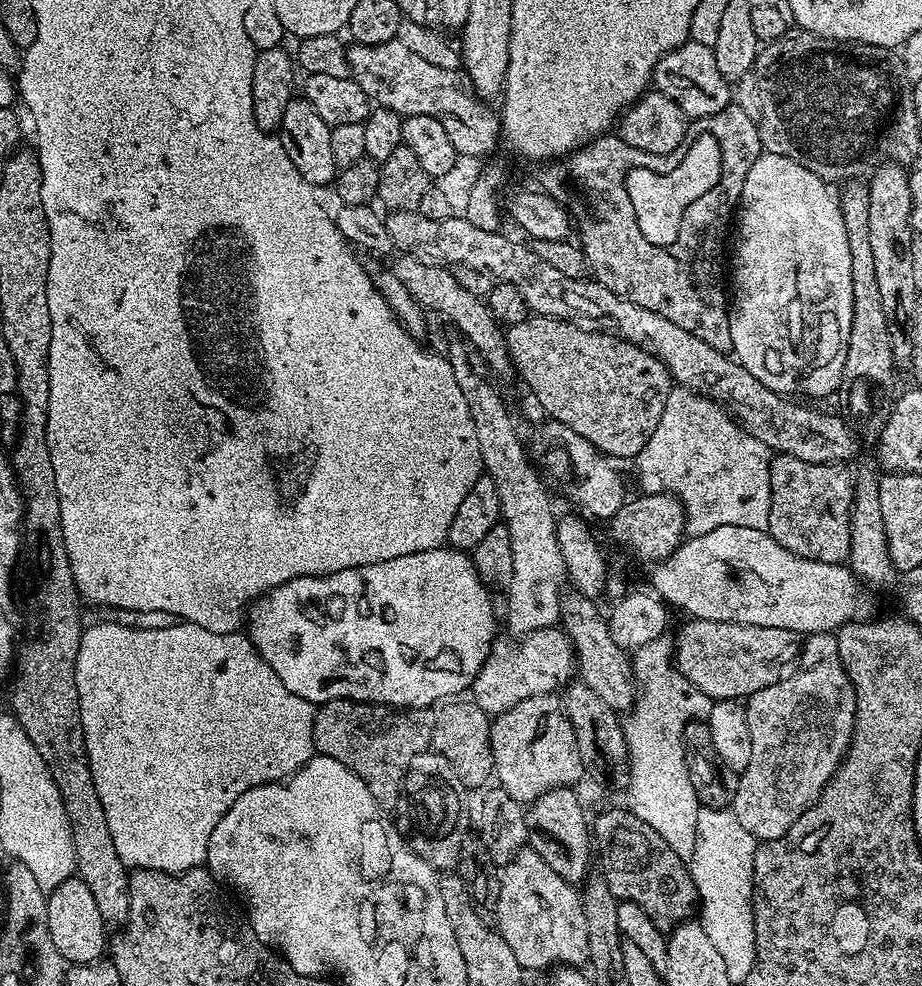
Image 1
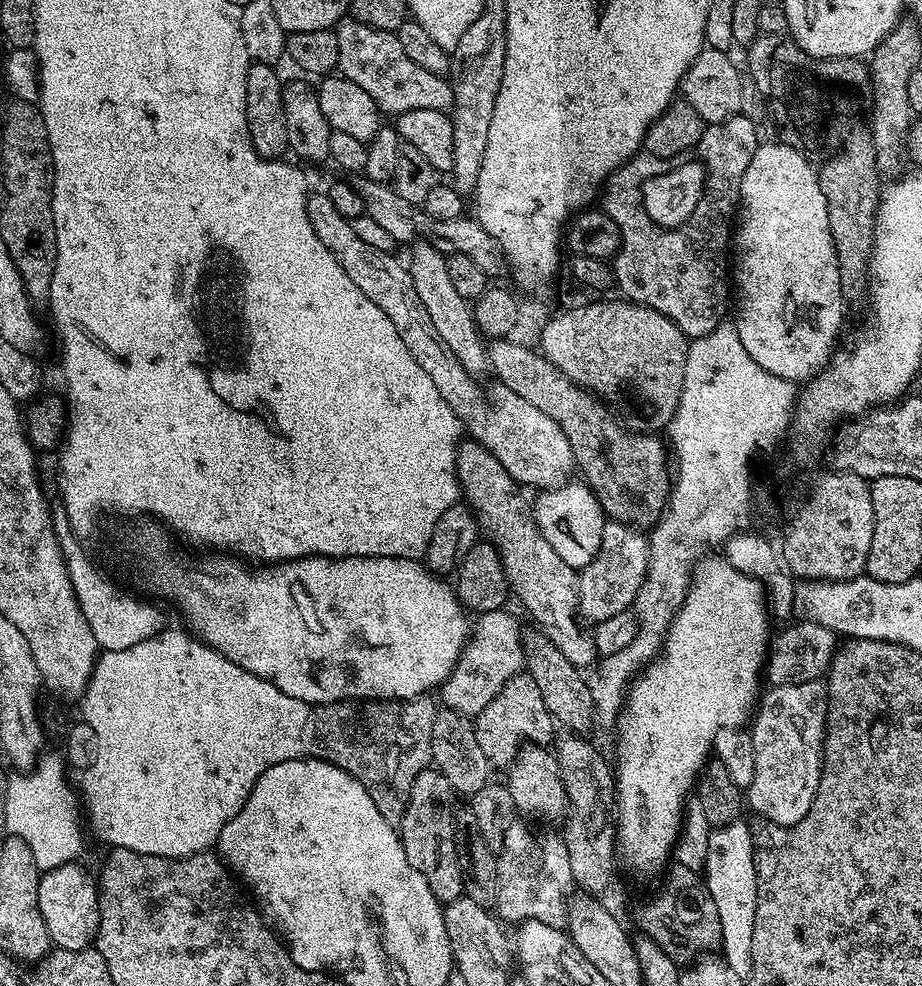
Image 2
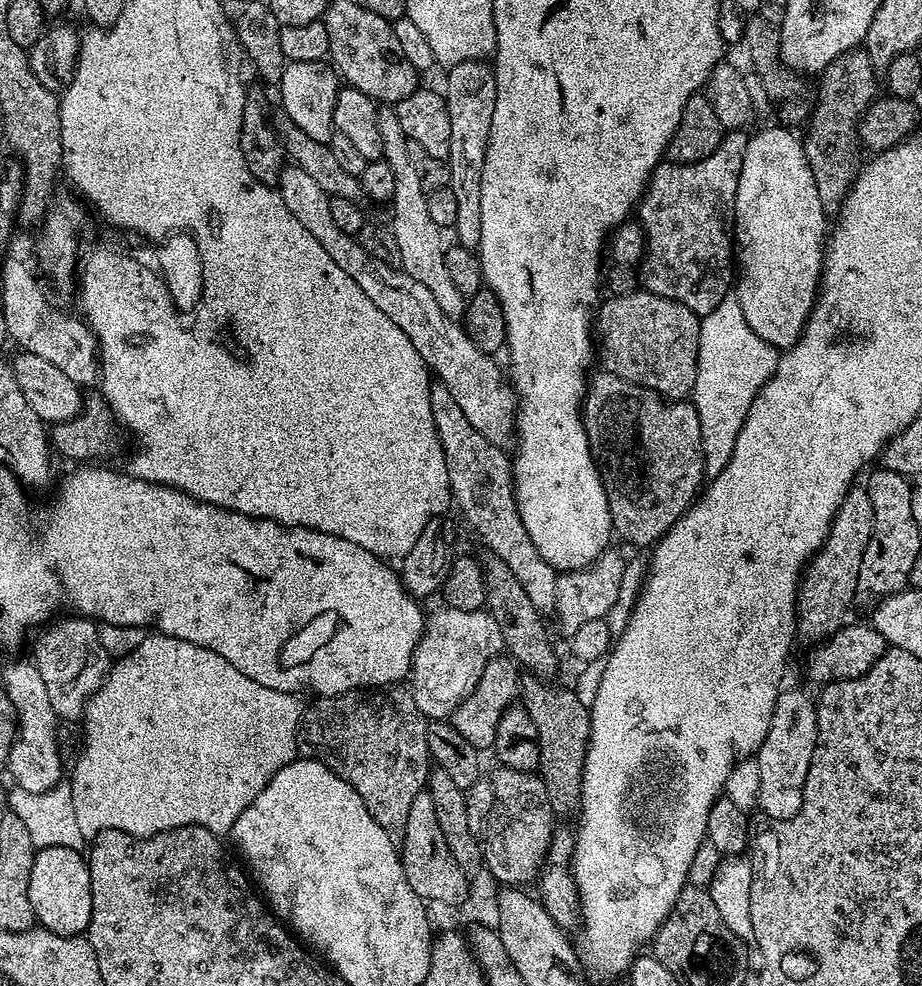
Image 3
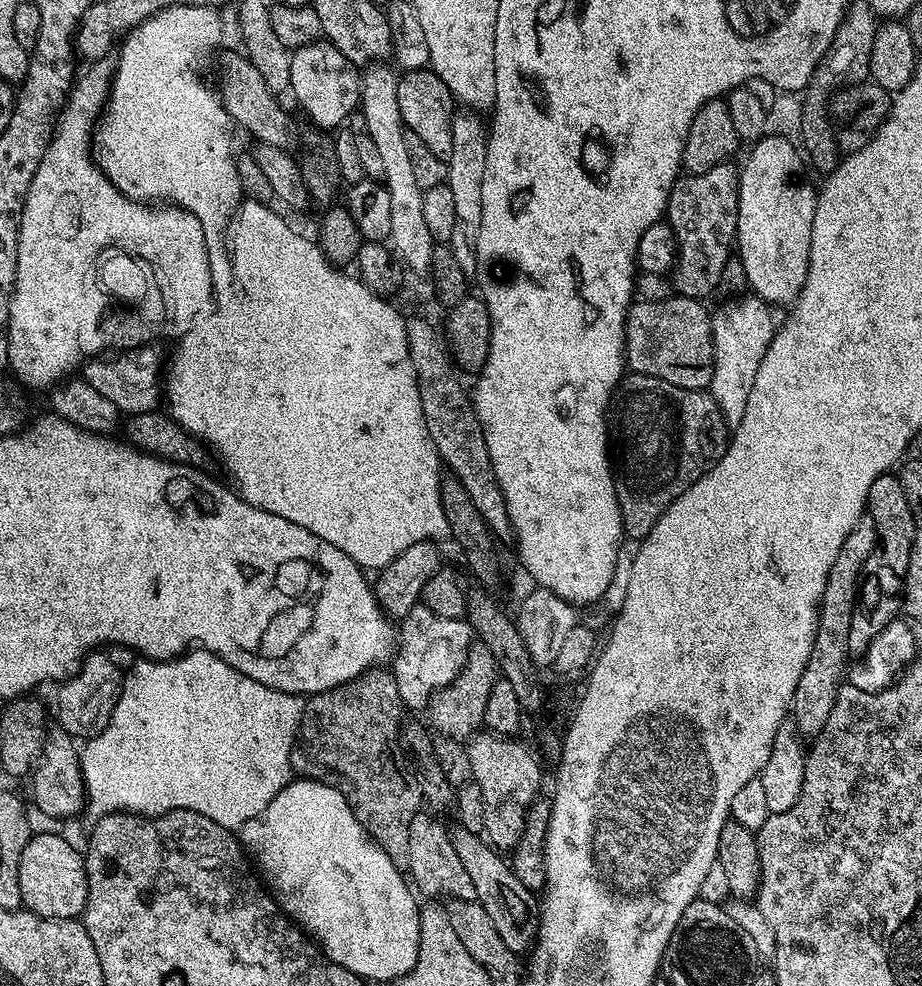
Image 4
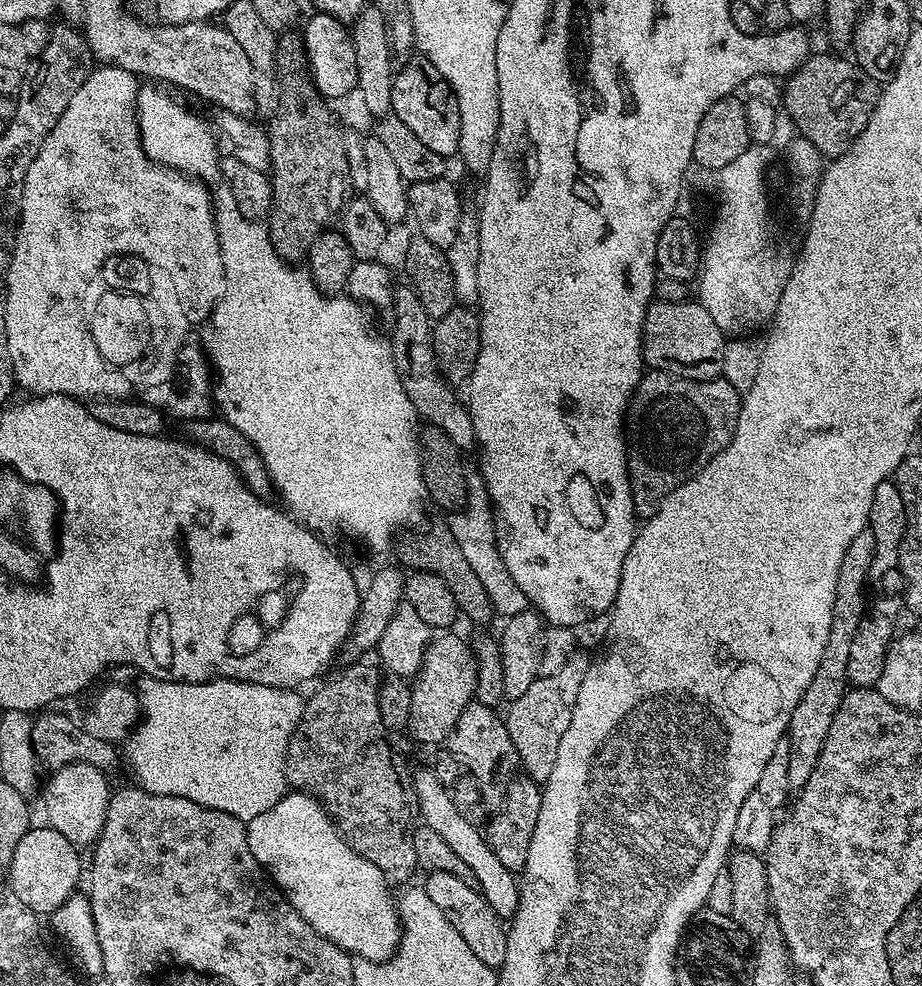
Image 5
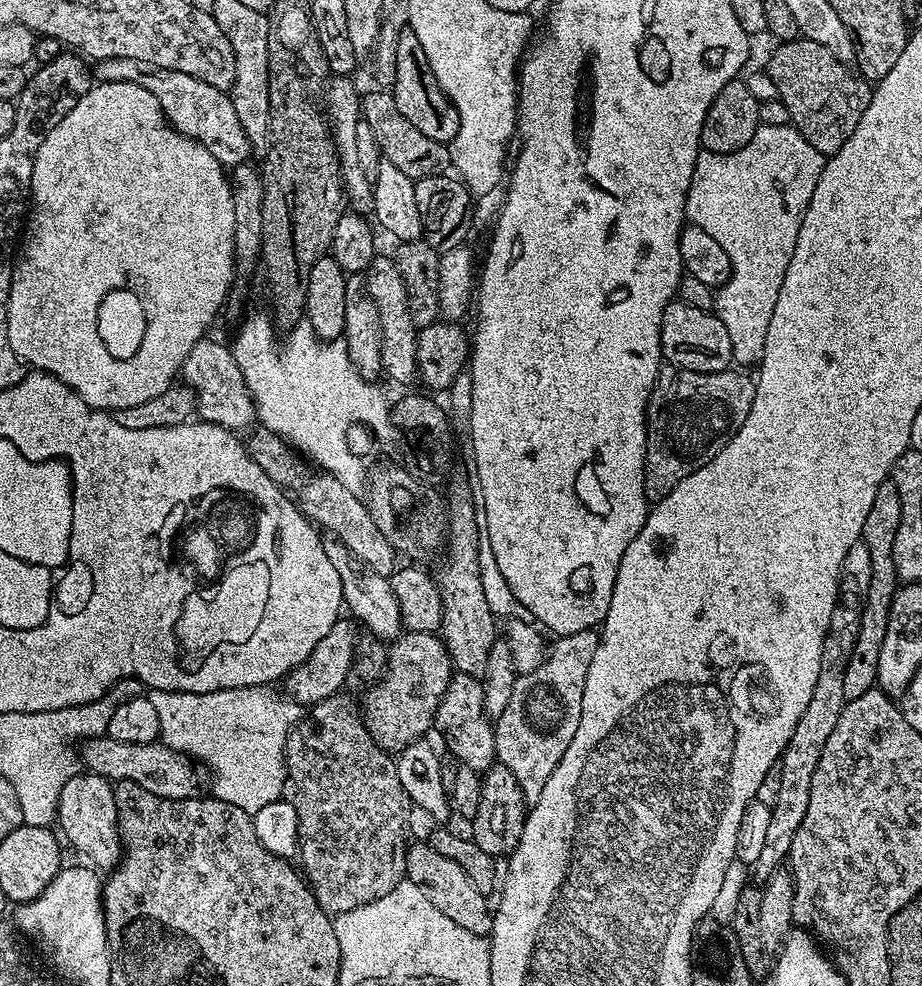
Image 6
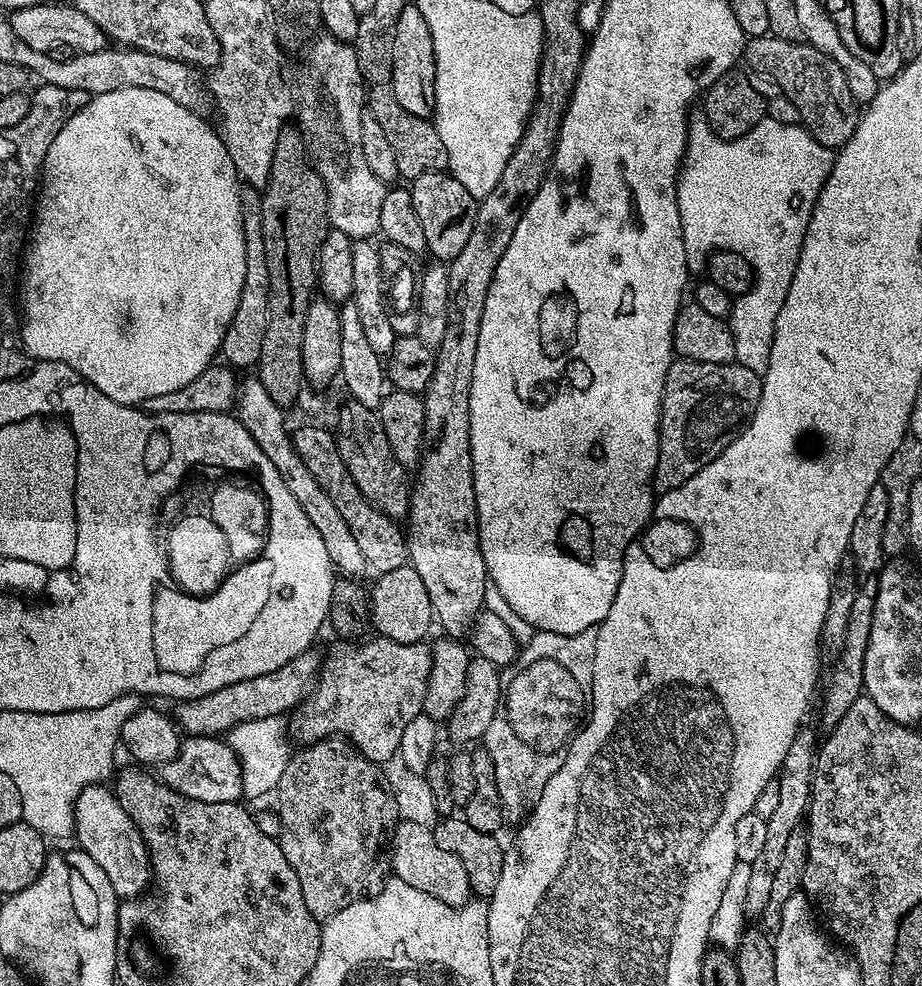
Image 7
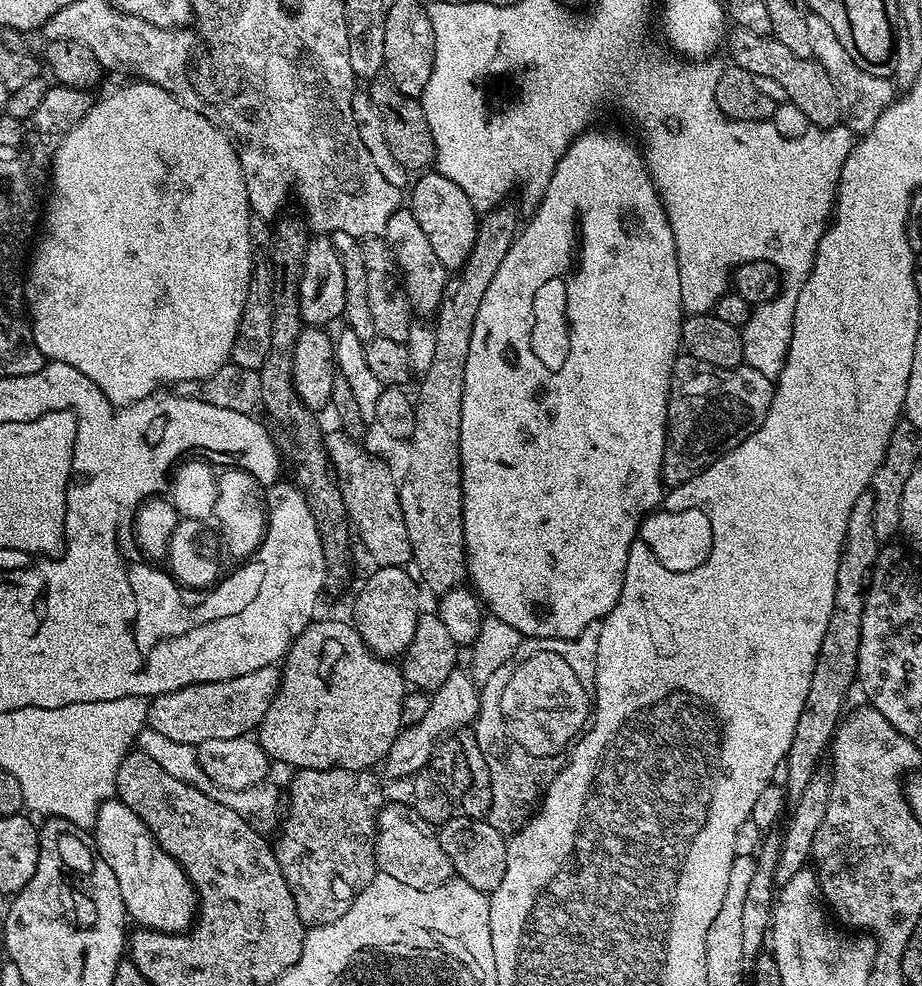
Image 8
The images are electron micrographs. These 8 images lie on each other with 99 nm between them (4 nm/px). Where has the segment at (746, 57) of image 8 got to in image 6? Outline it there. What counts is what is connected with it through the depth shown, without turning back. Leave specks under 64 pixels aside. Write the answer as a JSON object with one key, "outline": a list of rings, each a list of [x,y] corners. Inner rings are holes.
{"outline":[[[797,38],[777,43],[775,46],[777,48],[773,50],[772,57],[768,60],[766,71],[770,78],[774,78],[774,86],[778,86],[778,99],[790,111],[791,125],[799,130],[814,150],[818,150],[825,158],[832,156],[854,132],[858,119],[865,113],[872,97],[871,83],[854,73],[849,65],[841,62],[836,55],[826,49],[826,46],[821,46],[818,42]]]}

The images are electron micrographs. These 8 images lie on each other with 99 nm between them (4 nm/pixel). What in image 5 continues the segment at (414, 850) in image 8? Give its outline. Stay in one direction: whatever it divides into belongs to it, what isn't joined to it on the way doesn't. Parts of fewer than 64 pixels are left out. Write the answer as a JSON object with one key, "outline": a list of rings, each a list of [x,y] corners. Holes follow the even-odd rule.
{"outline":[[[428,872],[425,877],[422,881],[424,892],[430,894],[434,906],[438,906],[438,910],[442,910],[446,918],[450,918],[454,930],[458,930],[458,934],[466,938],[466,946],[470,946],[470,950],[474,950],[474,955],[482,962],[486,962],[486,966],[494,970],[500,969],[506,958],[508,934],[502,919],[491,908],[482,892],[473,887],[469,881],[454,874]]]}

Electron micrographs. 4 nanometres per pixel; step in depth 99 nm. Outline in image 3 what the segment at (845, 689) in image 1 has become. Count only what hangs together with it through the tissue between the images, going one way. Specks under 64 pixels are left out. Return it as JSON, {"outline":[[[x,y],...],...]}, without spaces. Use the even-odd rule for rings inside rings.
{"outline":[[[781,691],[774,706],[772,725],[754,759],[758,766],[758,808],[769,820],[789,820],[798,814],[802,790],[816,745],[816,705],[804,692]]]}

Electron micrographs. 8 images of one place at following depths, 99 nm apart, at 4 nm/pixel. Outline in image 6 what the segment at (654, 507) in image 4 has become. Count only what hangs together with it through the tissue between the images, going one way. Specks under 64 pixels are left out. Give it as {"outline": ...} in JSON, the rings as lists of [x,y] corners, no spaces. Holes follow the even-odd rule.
{"outline":[[[671,366],[661,367],[660,378],[656,381],[656,388],[648,399],[648,429],[646,430],[646,458],[644,459],[644,492],[648,495],[649,501],[655,502],[666,498],[682,478],[694,474],[746,422],[746,414],[750,414],[750,406],[754,406],[754,394],[756,386],[753,377],[743,376],[740,372],[729,370],[726,372],[685,372]]]}

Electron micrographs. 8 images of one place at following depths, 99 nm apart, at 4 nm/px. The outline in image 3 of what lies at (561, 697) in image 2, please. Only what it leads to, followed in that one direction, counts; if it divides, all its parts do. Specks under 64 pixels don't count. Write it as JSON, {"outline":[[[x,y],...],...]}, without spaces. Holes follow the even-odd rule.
{"outline":[[[487,550],[481,551],[481,553],[479,553],[478,559],[486,586],[486,598],[484,599],[486,611],[492,615],[494,622],[498,622],[498,630],[502,630],[507,655],[511,656],[521,669],[527,670],[531,675],[537,676],[540,680],[551,681],[552,675],[556,672],[556,648],[552,645],[544,622],[540,618],[542,616],[541,609],[536,608],[534,602],[530,602],[526,590],[522,590],[522,582],[518,582],[518,578],[514,578],[510,566],[506,566],[506,562],[502,562],[502,558],[498,558]]]}

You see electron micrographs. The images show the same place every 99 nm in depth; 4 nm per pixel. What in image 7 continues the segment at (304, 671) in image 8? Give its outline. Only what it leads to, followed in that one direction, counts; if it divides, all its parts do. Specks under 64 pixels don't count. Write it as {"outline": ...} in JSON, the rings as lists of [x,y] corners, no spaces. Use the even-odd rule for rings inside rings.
{"outline":[[[377,635],[376,640],[364,640],[361,644],[340,644],[332,648],[322,660],[318,683],[314,691],[301,700],[298,710],[290,716],[290,736],[301,745],[316,740],[347,738],[351,747],[361,752],[367,760],[383,765],[398,753],[402,730],[416,715],[423,713],[426,686],[430,678],[432,650],[427,643],[403,644]]]}

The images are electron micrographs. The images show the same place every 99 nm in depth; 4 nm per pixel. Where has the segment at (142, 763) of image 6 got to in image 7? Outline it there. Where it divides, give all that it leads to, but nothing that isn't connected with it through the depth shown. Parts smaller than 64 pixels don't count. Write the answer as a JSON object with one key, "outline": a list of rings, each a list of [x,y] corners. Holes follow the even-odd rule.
{"outline":[[[188,736],[181,739],[175,758],[159,765],[158,778],[178,794],[198,802],[235,804],[244,796],[244,787],[240,781],[240,759],[225,739],[215,736]]]}

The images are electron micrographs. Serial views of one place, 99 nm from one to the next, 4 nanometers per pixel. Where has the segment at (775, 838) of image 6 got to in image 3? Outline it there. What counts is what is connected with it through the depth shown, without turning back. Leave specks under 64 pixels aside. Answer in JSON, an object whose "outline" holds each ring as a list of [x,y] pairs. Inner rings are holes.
{"outline":[[[867,487],[849,488],[838,506],[836,517],[832,519],[828,537],[816,555],[808,561],[800,577],[796,597],[796,634],[808,646],[821,644],[844,627],[849,619],[848,611],[852,603],[858,600],[858,570],[862,570],[862,558],[873,530],[874,506],[870,506]]]}

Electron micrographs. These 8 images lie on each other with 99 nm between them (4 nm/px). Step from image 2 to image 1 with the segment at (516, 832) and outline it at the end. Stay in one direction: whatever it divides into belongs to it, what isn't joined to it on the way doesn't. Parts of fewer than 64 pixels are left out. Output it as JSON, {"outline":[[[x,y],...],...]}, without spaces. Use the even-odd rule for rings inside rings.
{"outline":[[[528,846],[519,849],[505,864],[508,865],[498,872],[500,893],[494,924],[506,946],[514,950],[520,967],[531,970],[583,965],[588,960],[588,935],[586,910],[577,885],[554,874]]]}

